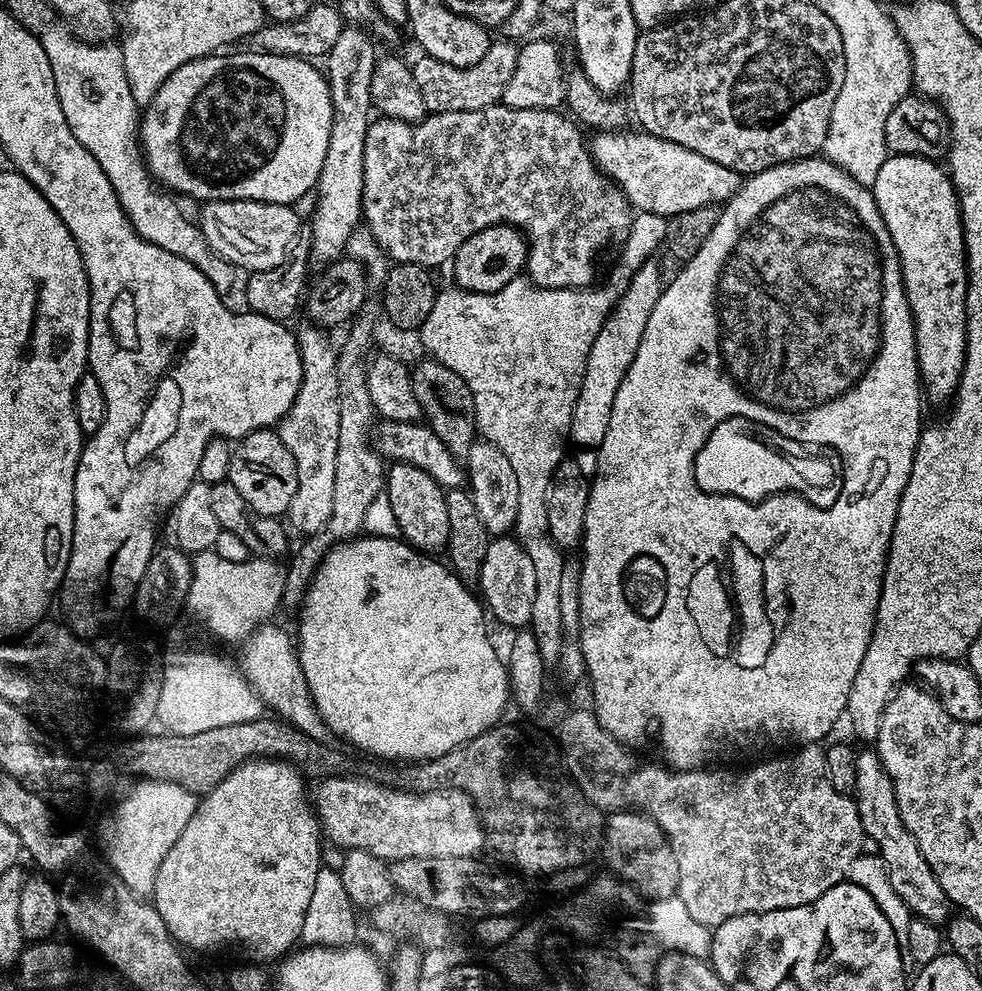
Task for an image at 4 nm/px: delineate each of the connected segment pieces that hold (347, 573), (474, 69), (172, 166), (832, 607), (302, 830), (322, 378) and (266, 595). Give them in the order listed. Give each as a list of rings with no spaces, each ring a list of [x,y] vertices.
[[[361,534],[353,539],[344,541],[343,544],[337,544],[335,548],[324,556],[317,567],[315,574],[313,574],[312,581],[309,583],[308,591],[304,595],[304,601],[298,609],[298,616],[300,616],[300,640],[298,636],[298,655],[300,658],[300,665],[302,666],[302,674],[306,674],[306,686],[310,686],[310,694],[314,698],[314,706],[318,710],[318,714],[324,719],[324,724],[332,732],[333,737],[345,740],[348,744],[353,744],[356,748],[361,748],[364,752],[369,752],[372,756],[377,756],[380,760],[408,760],[406,762],[419,762],[422,760],[433,760],[442,754],[446,754],[450,750],[454,750],[458,746],[462,746],[466,742],[470,742],[470,738],[478,738],[478,734],[482,734],[487,728],[492,728],[495,724],[501,723],[504,712],[504,707],[509,707],[510,691],[508,688],[508,666],[507,663],[496,653],[496,648],[492,645],[492,640],[488,637],[488,624],[484,621],[486,617],[485,609],[482,607],[481,601],[476,600],[468,593],[469,585],[461,580],[455,572],[449,570],[443,563],[439,564],[439,559],[433,558],[431,555],[425,554],[412,547],[411,544],[405,542],[403,539],[397,537],[376,537],[367,534]]]
[[[497,39],[486,50],[482,62],[474,62],[474,66],[450,66],[446,62],[438,62],[438,58],[421,55],[417,64],[411,65],[414,82],[422,90],[422,102],[426,102],[429,113],[433,112],[465,112],[489,108],[491,104],[503,101],[506,82],[510,82],[510,74],[514,74],[516,65],[515,43],[507,39]]]
[[[232,52],[229,56],[213,54],[186,62],[158,86],[152,101],[143,109],[138,120],[138,143],[144,157],[144,167],[157,185],[163,186],[169,193],[188,195],[197,202],[210,200],[257,200],[267,204],[295,205],[304,195],[316,187],[316,180],[322,170],[322,158],[326,158],[326,142],[330,142],[332,125],[332,103],[328,78],[323,71],[315,68],[315,63],[299,56],[275,56],[269,52]]]
[[[814,155],[814,156],[808,156],[808,157],[806,157],[806,158],[805,158],[805,159],[804,159],[804,160],[791,160],[791,161],[790,161],[790,162],[786,162],[786,163],[785,163],[785,164],[779,164],[779,165],[778,165],[778,166],[774,166],[774,167],[773,167],[773,168],[767,168],[767,169],[766,169],[766,170],[762,170],[762,171],[761,171],[761,172],[753,172],[753,173],[751,173],[751,175],[749,175],[749,176],[748,176],[748,177],[747,177],[747,179],[745,179],[745,180],[744,180],[744,181],[743,181],[743,183],[741,183],[741,185],[740,185],[740,189],[739,189],[739,191],[737,191],[737,192],[736,192],[736,193],[735,193],[735,194],[734,194],[734,195],[733,195],[733,196],[731,196],[731,197],[730,197],[730,198],[729,198],[729,199],[728,199],[728,201],[727,201],[727,202],[726,202],[726,203],[725,203],[725,204],[724,204],[724,205],[723,205],[723,207],[721,207],[721,208],[720,208],[720,217],[719,217],[719,218],[718,218],[718,222],[714,222],[714,230],[710,230],[710,238],[706,238],[706,242],[702,242],[702,250],[698,250],[698,254],[694,254],[694,255],[693,255],[693,256],[692,256],[692,257],[691,257],[691,258],[690,258],[690,259],[689,259],[689,260],[686,260],[686,261],[683,261],[683,264],[682,264],[682,267],[681,267],[681,268],[684,268],[684,269],[682,269],[682,270],[681,270],[681,272],[680,272],[680,273],[678,273],[678,274],[677,274],[677,276],[676,276],[676,277],[674,277],[674,278],[673,278],[673,280],[672,280],[672,277],[671,277],[671,279],[669,279],[669,280],[668,280],[668,281],[667,281],[667,283],[665,283],[665,285],[664,285],[664,293],[662,293],[662,294],[661,294],[661,295],[660,295],[660,297],[659,297],[659,298],[658,298],[658,306],[654,306],[654,314],[650,314],[650,322],[646,322],[646,334],[642,334],[642,346],[638,346],[638,354],[637,354],[637,355],[636,355],[636,357],[635,357],[635,358],[634,358],[634,362],[633,362],[633,363],[632,363],[632,365],[631,365],[631,366],[630,366],[630,370],[626,370],[626,378],[622,378],[622,386],[618,386],[618,394],[617,394],[617,396],[615,396],[615,397],[614,397],[614,410],[610,410],[610,426],[606,426],[606,438],[602,438],[602,446],[601,446],[601,447],[600,447],[600,450],[599,450],[599,452],[598,452],[598,466],[597,466],[597,467],[596,467],[596,475],[595,475],[595,476],[593,476],[593,477],[591,477],[591,480],[590,480],[590,487],[589,487],[589,490],[588,490],[588,505],[587,505],[587,506],[586,506],[586,522],[585,522],[585,523],[584,523],[584,538],[583,538],[583,541],[582,541],[582,553],[583,553],[583,552],[584,552],[584,556],[583,556],[583,555],[582,555],[582,559],[581,559],[581,560],[580,560],[580,610],[581,610],[581,620],[580,620],[580,631],[579,631],[579,633],[578,633],[578,643],[579,643],[579,644],[580,644],[580,646],[581,646],[581,650],[582,650],[582,658],[583,658],[583,659],[584,659],[584,671],[585,671],[585,673],[586,673],[586,680],[589,680],[589,682],[590,682],[590,683],[592,683],[592,704],[593,704],[593,705],[592,705],[592,704],[591,704],[591,707],[592,707],[592,708],[593,708],[593,709],[594,709],[594,711],[595,711],[595,714],[596,714],[596,720],[597,720],[597,721],[598,721],[598,722],[599,722],[599,723],[600,723],[600,724],[601,724],[601,725],[602,725],[602,727],[603,727],[603,728],[605,728],[605,729],[606,729],[606,730],[607,730],[607,731],[608,731],[608,732],[609,732],[609,733],[610,733],[610,734],[611,734],[611,735],[612,735],[612,737],[614,737],[614,739],[615,739],[615,740],[618,740],[618,741],[620,741],[620,743],[621,743],[621,744],[627,744],[627,745],[629,745],[629,746],[632,746],[632,745],[635,745],[635,743],[634,743],[634,742],[635,742],[635,740],[640,740],[640,739],[642,739],[642,738],[643,738],[643,736],[644,736],[644,735],[646,735],[646,734],[647,734],[647,732],[648,732],[648,731],[650,731],[650,730],[651,730],[651,728],[656,728],[656,732],[657,732],[657,734],[658,734],[658,735],[660,735],[660,752],[661,752],[661,754],[662,754],[662,755],[664,755],[664,757],[662,757],[662,760],[663,760],[663,763],[664,763],[664,764],[665,764],[665,765],[667,765],[667,767],[669,767],[669,768],[671,768],[671,769],[673,769],[673,770],[675,770],[675,771],[678,771],[678,772],[689,772],[689,771],[690,771],[690,770],[694,770],[694,769],[695,769],[695,768],[703,768],[703,767],[705,767],[705,766],[708,766],[708,765],[711,765],[711,764],[712,764],[712,763],[713,763],[713,762],[712,762],[712,761],[711,761],[711,760],[748,760],[748,761],[744,761],[744,762],[756,762],[756,761],[759,761],[759,760],[760,760],[760,759],[761,759],[761,758],[764,758],[764,757],[767,757],[767,756],[768,756],[768,755],[769,755],[769,754],[776,754],[776,753],[779,753],[779,752],[780,752],[780,751],[781,751],[781,750],[792,750],[792,749],[795,749],[795,748],[796,748],[796,747],[797,747],[797,746],[812,746],[812,745],[815,745],[815,744],[816,744],[816,743],[817,743],[817,742],[820,742],[820,739],[822,739],[822,738],[823,738],[823,736],[824,736],[824,735],[826,735],[826,734],[827,734],[827,732],[828,732],[828,731],[830,731],[830,730],[831,730],[831,728],[832,728],[832,727],[834,727],[834,726],[835,726],[835,724],[836,724],[836,723],[838,723],[838,722],[839,722],[839,720],[842,720],[842,717],[843,717],[843,716],[844,716],[844,715],[845,715],[845,713],[847,713],[847,711],[848,711],[848,699],[849,699],[849,698],[850,698],[850,686],[854,686],[854,677],[855,677],[855,676],[857,676],[857,675],[858,675],[858,666],[862,666],[862,658],[866,658],[866,646],[870,646],[870,638],[871,638],[871,637],[872,637],[872,631],[873,631],[873,630],[874,630],[874,626],[875,626],[875,625],[876,625],[876,611],[877,611],[877,610],[878,610],[878,602],[879,602],[879,601],[880,601],[880,591],[881,591],[881,590],[882,590],[882,582],[883,582],[883,581],[884,581],[884,563],[886,563],[886,562],[887,562],[887,560],[888,560],[888,547],[889,547],[889,546],[890,546],[890,538],[891,538],[891,537],[892,537],[892,531],[893,531],[893,530],[894,530],[894,522],[895,522],[895,521],[896,521],[896,519],[897,519],[897,518],[898,518],[898,502],[899,502],[899,501],[900,501],[900,499],[901,499],[901,498],[902,498],[902,490],[906,490],[906,482],[907,482],[907,481],[908,481],[908,479],[909,479],[909,478],[910,478],[910,470],[911,470],[911,469],[912,469],[912,467],[913,467],[913,466],[914,466],[914,454],[915,454],[915,453],[916,453],[916,447],[917,447],[917,446],[918,446],[918,442],[919,442],[919,441],[920,441],[920,434],[921,434],[921,431],[922,431],[922,423],[921,423],[921,424],[920,424],[920,400],[921,400],[921,401],[922,401],[922,385],[921,385],[921,383],[920,383],[920,367],[919,367],[919,366],[918,366],[918,354],[917,354],[917,353],[916,353],[916,335],[915,335],[915,334],[914,334],[914,322],[913,322],[913,321],[912,321],[912,315],[911,315],[911,314],[910,314],[910,306],[909,306],[909,305],[908,305],[908,303],[907,303],[907,302],[906,302],[906,290],[905,290],[905,289],[904,289],[904,283],[903,283],[903,282],[902,282],[902,270],[901,270],[901,269],[900,269],[900,259],[899,259],[899,258],[898,258],[898,254],[897,254],[897,253],[896,253],[896,251],[895,251],[895,250],[894,250],[894,242],[893,242],[893,241],[892,241],[892,239],[891,239],[891,238],[890,238],[890,230],[886,230],[886,222],[885,222],[885,221],[884,221],[884,219],[883,219],[883,218],[882,218],[882,214],[881,214],[881,213],[880,213],[880,211],[879,211],[879,210],[878,210],[878,206],[877,206],[877,205],[876,205],[876,203],[875,203],[875,202],[874,202],[874,198],[873,198],[873,197],[872,197],[872,189],[871,189],[871,188],[867,188],[867,187],[866,187],[866,186],[862,186],[862,185],[861,185],[861,184],[859,184],[859,183],[858,183],[858,182],[854,182],[854,178],[850,178],[850,174],[846,174],[846,170],[842,170],[842,169],[841,169],[841,168],[839,168],[839,167],[838,167],[838,166],[834,166],[834,165],[833,165],[833,164],[831,164],[831,163],[830,163],[830,162],[829,162],[829,161],[828,161],[828,160],[826,160],[826,159],[823,159],[823,158],[821,158],[821,157],[820,157],[820,156],[819,156],[819,155]]]
[[[257,758],[249,760],[241,768],[235,768],[222,782],[218,782],[218,786],[214,786],[214,790],[199,797],[194,818],[186,822],[186,830],[182,830],[178,842],[170,846],[170,854],[166,854],[162,866],[158,866],[158,878],[150,894],[158,914],[162,914],[162,922],[166,922],[172,939],[177,944],[185,949],[193,948],[196,952],[224,952],[227,948],[233,948],[234,951],[241,952],[245,956],[243,959],[248,962],[263,962],[262,960],[276,962],[297,947],[302,934],[302,922],[306,918],[306,906],[310,906],[310,893],[314,890],[314,878],[318,878],[318,870],[322,866],[320,821],[316,819],[309,793],[307,791],[304,793],[304,783],[306,783],[305,777],[296,765],[279,758]]]
[[[307,326],[308,328],[299,329],[298,343],[300,346],[300,357],[302,358],[302,382],[298,394],[294,398],[294,402],[290,406],[290,410],[280,420],[278,425],[278,433],[282,442],[285,443],[286,448],[293,455],[294,464],[297,467],[298,486],[294,493],[294,500],[290,502],[289,510],[286,515],[286,520],[293,529],[297,528],[300,532],[308,532],[304,534],[315,534],[322,532],[326,526],[326,522],[330,518],[330,510],[334,510],[334,470],[338,466],[338,418],[340,417],[340,387],[338,386],[338,366],[336,365],[336,358],[338,355],[337,349],[334,347],[328,348],[328,340],[325,329],[319,326]]]
[[[213,550],[207,552],[195,553],[194,563],[192,566],[192,585],[188,591],[188,603],[186,605],[187,615],[192,615],[192,620],[200,628],[208,628],[208,632],[212,636],[217,636],[220,640],[229,640],[233,646],[239,645],[249,634],[255,632],[260,627],[262,622],[268,622],[273,619],[272,615],[275,614],[276,610],[281,607],[281,600],[283,598],[283,586],[284,586],[284,575],[285,569],[276,565],[279,563],[273,562],[268,558],[250,558],[246,562],[226,562],[226,558],[218,558],[218,554]]]

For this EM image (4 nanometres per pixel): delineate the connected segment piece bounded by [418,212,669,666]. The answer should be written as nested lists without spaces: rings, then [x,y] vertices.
[[[636,212],[633,215],[632,227],[628,229],[622,244],[624,249],[616,260],[616,269],[605,288],[543,288],[527,278],[512,280],[497,292],[467,292],[459,286],[441,287],[426,322],[422,322],[418,329],[420,344],[428,351],[425,353],[431,359],[442,362],[442,366],[450,366],[450,370],[454,370],[454,374],[458,374],[458,378],[462,378],[462,382],[470,386],[479,435],[498,446],[502,454],[506,454],[510,467],[518,478],[518,518],[514,539],[529,555],[537,578],[533,613],[528,628],[537,639],[538,650],[548,666],[558,662],[566,643],[559,597],[566,556],[554,542],[550,534],[550,518],[546,518],[552,475],[566,456],[564,444],[566,448],[568,431],[572,425],[572,411],[582,386],[590,346],[594,346],[594,338],[598,338],[606,318],[612,313],[612,307],[620,300],[620,293],[626,290],[626,286],[630,286],[630,278],[634,278],[640,267],[657,255],[655,252],[659,248],[661,251],[668,238],[668,221],[669,217],[653,212]]]

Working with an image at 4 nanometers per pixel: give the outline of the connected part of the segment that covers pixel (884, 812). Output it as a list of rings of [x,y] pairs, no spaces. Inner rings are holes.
[[[874,750],[861,751],[856,757],[854,799],[858,818],[864,827],[864,835],[869,841],[873,840],[876,843],[875,851],[886,866],[886,874],[890,877],[890,886],[894,886],[898,898],[902,898],[902,902],[906,902],[913,917],[928,920],[937,926],[943,925],[953,915],[954,905],[942,890],[942,886],[938,886],[938,878],[934,878],[934,870],[930,870],[930,862],[926,862],[926,858],[922,858],[922,850],[918,850],[918,842],[914,842],[914,834],[910,834],[906,830],[906,826],[898,814],[894,786],[882,766],[880,755]]]

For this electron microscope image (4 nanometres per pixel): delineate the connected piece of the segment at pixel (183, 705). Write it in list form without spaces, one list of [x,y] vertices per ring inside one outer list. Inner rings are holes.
[[[180,640],[168,648],[168,657],[162,660],[164,681],[162,682],[161,698],[158,701],[156,720],[161,729],[167,730],[173,736],[189,736],[202,734],[202,730],[218,730],[218,726],[234,726],[234,722],[250,722],[261,719],[265,715],[264,704],[258,694],[246,682],[239,667],[232,664],[224,656],[215,656],[208,648],[195,648],[192,644]]]

